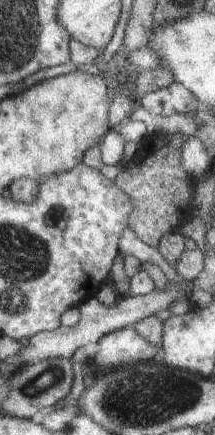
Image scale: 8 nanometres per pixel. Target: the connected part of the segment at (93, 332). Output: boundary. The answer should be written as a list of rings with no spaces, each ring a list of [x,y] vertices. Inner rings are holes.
[[[168,282],[166,288],[162,291],[154,289],[146,295],[125,294],[119,296],[115,304],[110,308],[103,306],[95,297],[87,299],[79,305],[81,316],[77,326],[73,326],[73,328],[59,327],[54,331],[41,331],[34,334],[29,339],[30,343],[20,349],[19,355],[27,363],[41,362],[47,359],[73,359],[79,353],[78,348],[84,347],[91,342],[98,342],[102,336],[114,330],[125,329],[134,325],[157,311],[167,309],[171,302],[185,298],[192,299],[191,293],[187,295],[183,288],[177,288]]]

